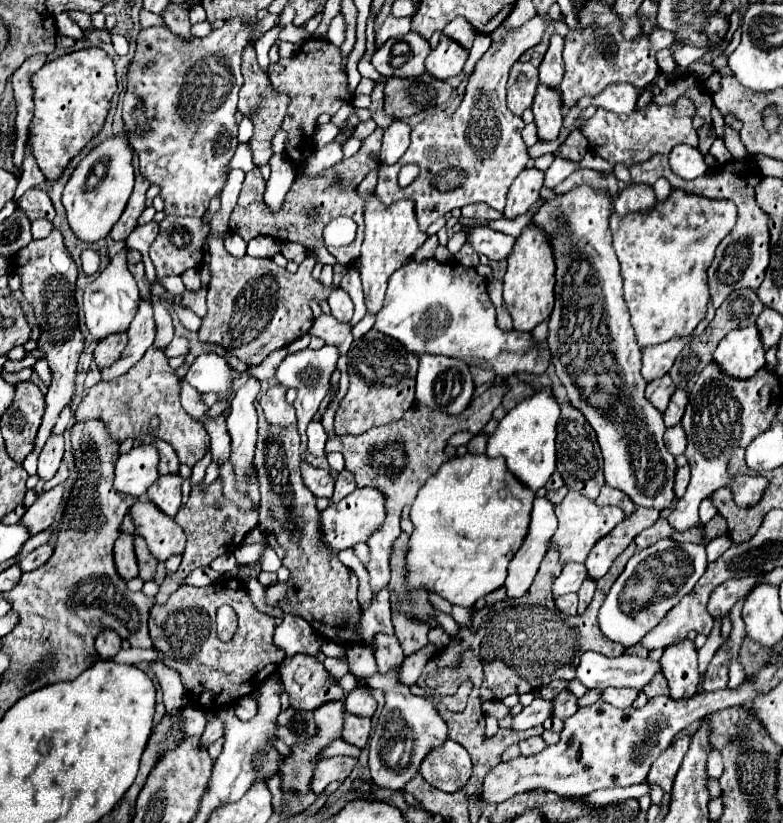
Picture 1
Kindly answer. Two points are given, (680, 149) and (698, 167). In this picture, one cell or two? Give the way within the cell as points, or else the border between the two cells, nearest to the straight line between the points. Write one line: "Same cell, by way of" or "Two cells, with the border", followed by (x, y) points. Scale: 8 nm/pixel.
Same cell, by way of (684, 156), (685, 167)

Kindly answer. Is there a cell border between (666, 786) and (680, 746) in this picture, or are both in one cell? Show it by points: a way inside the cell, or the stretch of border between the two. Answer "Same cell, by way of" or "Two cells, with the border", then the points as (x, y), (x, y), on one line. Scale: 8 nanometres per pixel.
Same cell, by way of (662, 779)

